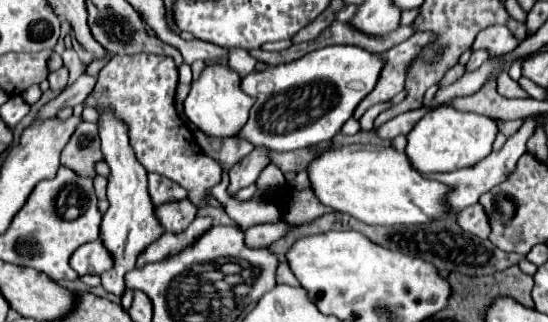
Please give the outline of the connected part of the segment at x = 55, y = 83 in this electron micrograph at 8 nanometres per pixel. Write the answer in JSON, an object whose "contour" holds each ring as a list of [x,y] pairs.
{"contour":[[[59,68],[55,72],[49,72],[47,76],[47,82],[49,82],[49,88],[51,90],[63,90],[67,86],[67,68]]]}

